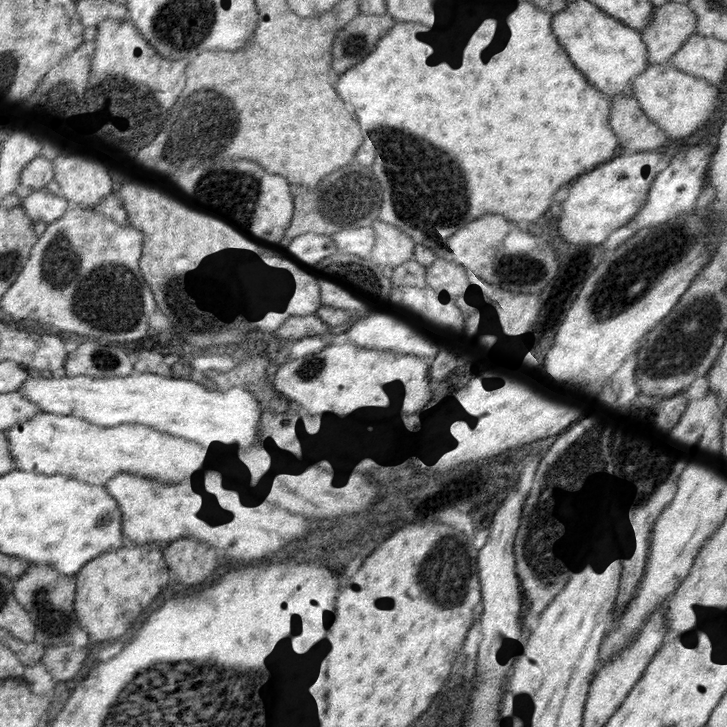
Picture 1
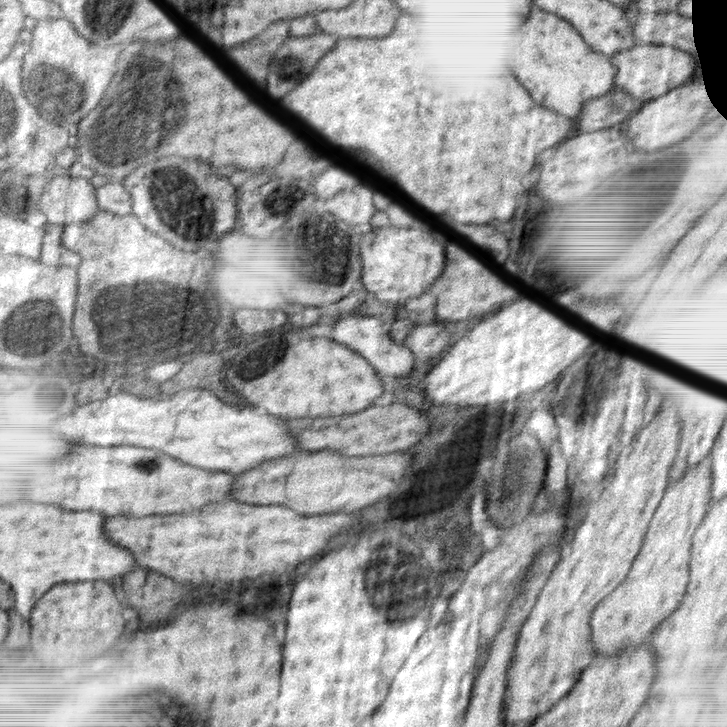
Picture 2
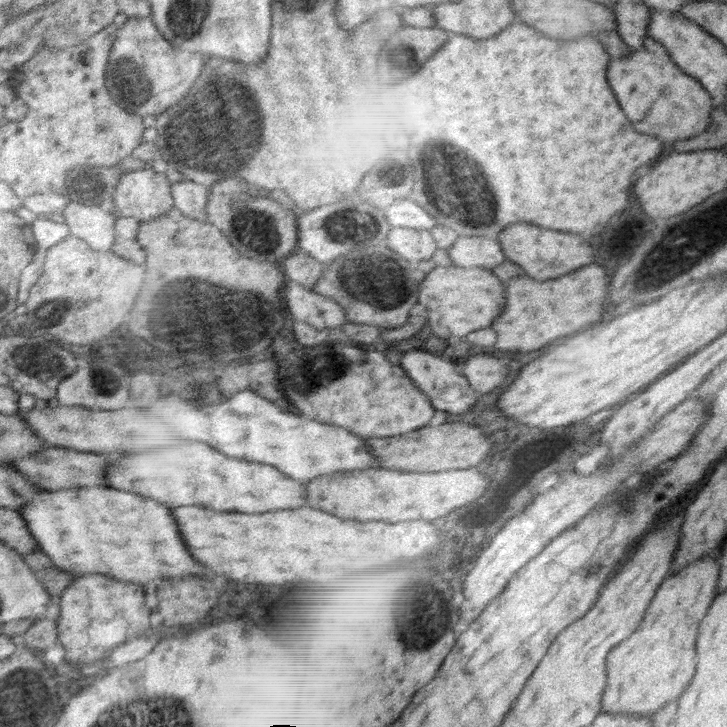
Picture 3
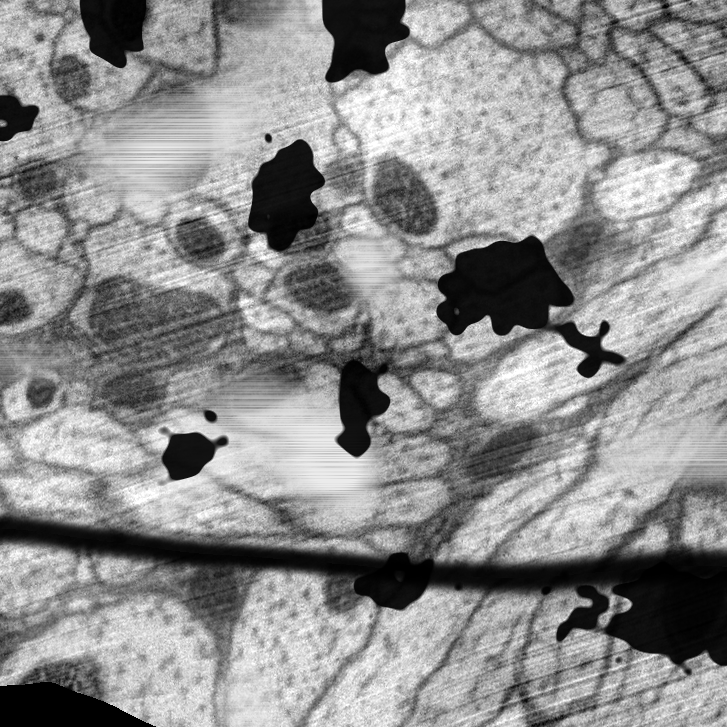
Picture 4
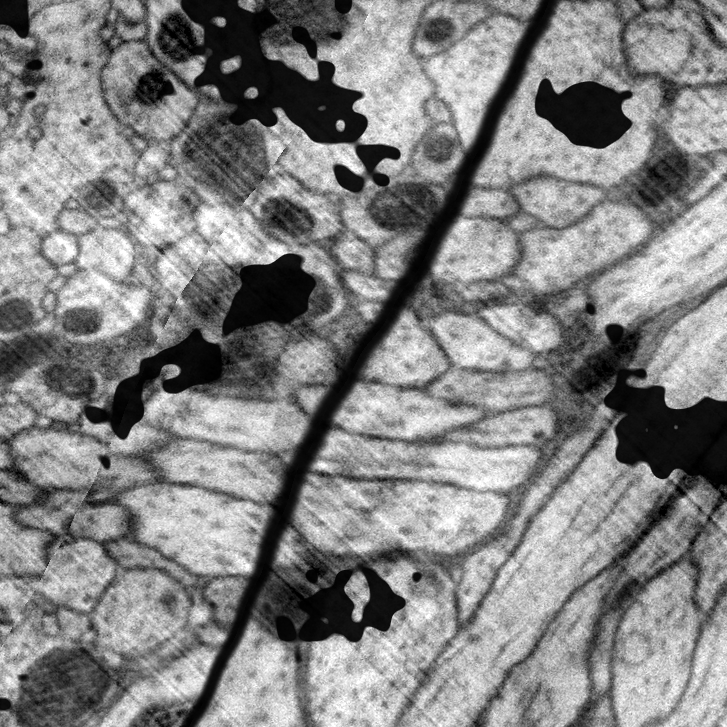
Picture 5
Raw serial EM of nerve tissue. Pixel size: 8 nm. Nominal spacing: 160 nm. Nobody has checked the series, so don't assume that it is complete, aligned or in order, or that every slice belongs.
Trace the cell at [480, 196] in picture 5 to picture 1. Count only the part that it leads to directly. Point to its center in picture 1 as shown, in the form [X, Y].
[449, 278]

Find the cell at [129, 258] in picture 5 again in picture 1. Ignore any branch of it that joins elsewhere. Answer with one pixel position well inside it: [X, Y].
[85, 179]

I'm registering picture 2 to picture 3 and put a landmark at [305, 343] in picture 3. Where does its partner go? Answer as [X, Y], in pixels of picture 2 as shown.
[257, 333]

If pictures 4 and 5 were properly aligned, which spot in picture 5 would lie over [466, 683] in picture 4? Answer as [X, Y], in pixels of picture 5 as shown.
[562, 669]

